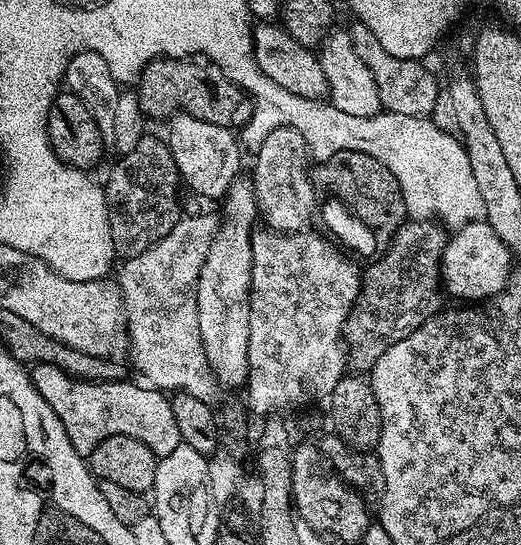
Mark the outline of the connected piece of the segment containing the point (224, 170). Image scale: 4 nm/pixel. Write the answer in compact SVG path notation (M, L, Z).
M182 113L170 116L170 123L171 128L168 129L167 135L165 134L165 142L173 153L173 161L186 190L188 187L207 199L222 200L240 174L241 143L236 132L232 128L213 125L209 121L201 121L197 117Z

